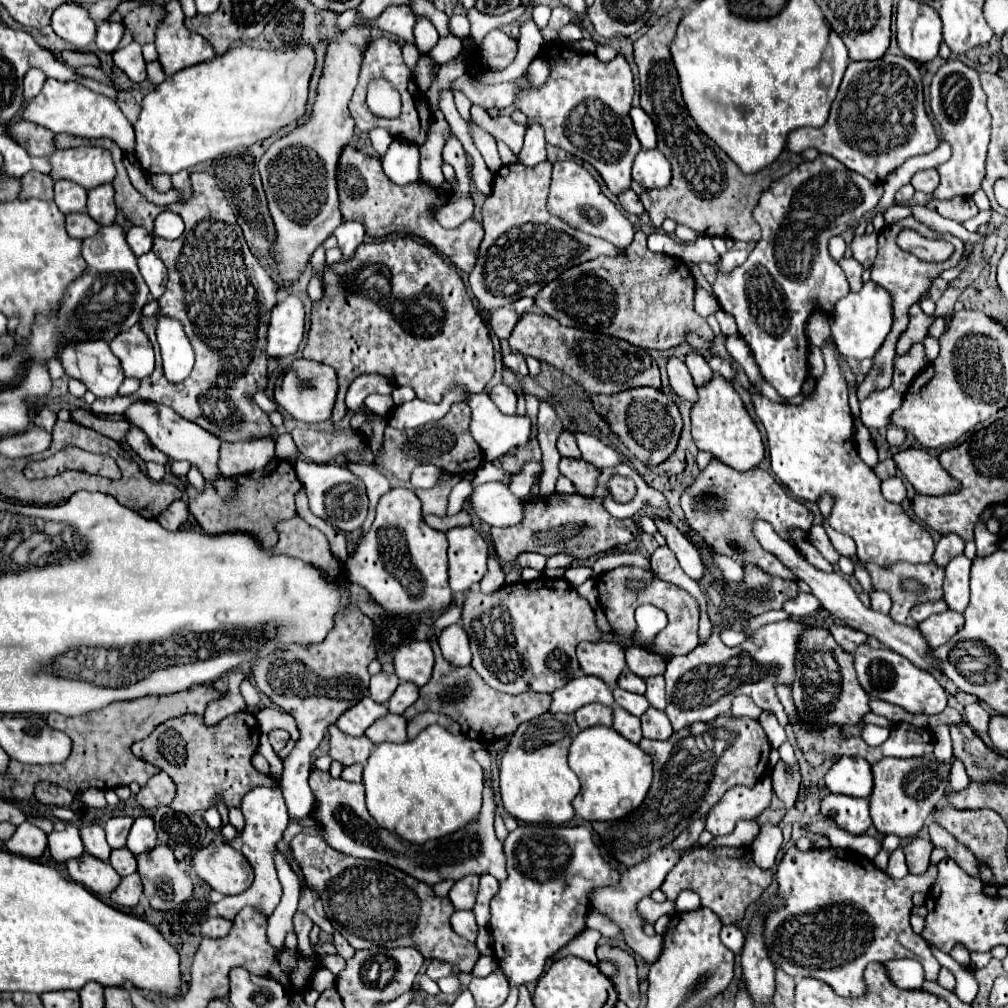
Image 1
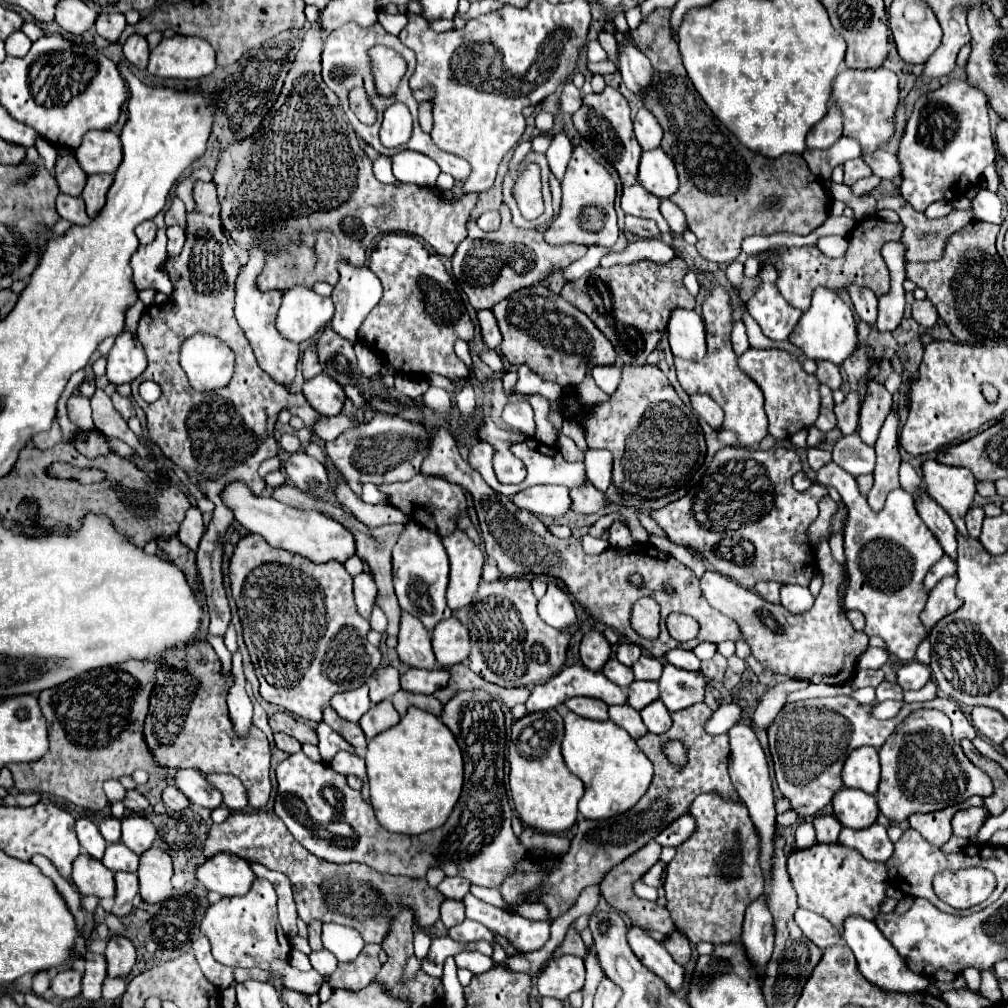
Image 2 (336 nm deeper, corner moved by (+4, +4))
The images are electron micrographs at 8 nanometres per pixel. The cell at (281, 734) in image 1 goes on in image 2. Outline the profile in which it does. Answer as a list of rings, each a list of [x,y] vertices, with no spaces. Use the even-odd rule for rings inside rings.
[[[274,734],[274,742],[276,742],[276,748],[286,754],[294,754],[294,752],[302,750],[302,744],[288,734]]]

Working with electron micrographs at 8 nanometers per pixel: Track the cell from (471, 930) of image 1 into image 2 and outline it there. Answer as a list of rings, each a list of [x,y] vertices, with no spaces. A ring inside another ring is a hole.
[[[444,900],[440,906],[440,920],[444,922],[446,928],[452,928],[452,926],[464,922],[464,902]]]

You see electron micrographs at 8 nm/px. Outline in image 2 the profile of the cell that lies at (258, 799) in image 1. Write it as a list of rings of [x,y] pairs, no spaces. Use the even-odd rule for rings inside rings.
[[[256,878],[250,892],[238,898],[222,898],[212,904],[200,924],[202,934],[212,944],[212,954],[220,964],[232,968],[262,968],[274,972],[284,988],[296,990],[300,994],[318,994],[322,976],[316,970],[300,972],[290,966],[290,942],[278,932],[278,914],[276,914],[276,892],[268,880]]]

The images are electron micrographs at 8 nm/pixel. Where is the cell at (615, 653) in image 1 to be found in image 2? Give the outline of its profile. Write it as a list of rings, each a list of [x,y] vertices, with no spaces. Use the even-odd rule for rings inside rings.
[[[590,630],[588,634],[582,636],[580,658],[586,668],[602,670],[604,664],[610,660],[610,654],[612,654],[610,642],[604,638],[604,634],[600,630]]]

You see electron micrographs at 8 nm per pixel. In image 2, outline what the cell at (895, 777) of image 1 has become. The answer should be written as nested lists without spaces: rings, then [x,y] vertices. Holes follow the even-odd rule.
[[[914,710],[912,714],[908,714],[902,720],[902,724],[898,724],[894,736],[890,736],[890,740],[886,740],[886,744],[880,748],[880,762],[882,762],[882,780],[876,798],[880,812],[892,822],[902,822],[916,812],[936,812],[952,804],[960,804],[972,796],[986,798],[992,794],[994,788],[990,776],[984,774],[980,768],[976,768],[962,752],[962,746],[954,742],[950,718],[946,718],[946,714],[938,710]]]

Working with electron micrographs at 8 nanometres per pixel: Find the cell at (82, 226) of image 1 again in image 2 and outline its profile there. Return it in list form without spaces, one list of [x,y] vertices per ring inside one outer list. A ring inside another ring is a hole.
[[[60,194],[58,200],[56,200],[56,210],[58,214],[72,222],[72,224],[78,224],[78,226],[86,226],[90,224],[90,218],[86,214],[86,206],[84,206],[84,200],[78,196],[78,198],[72,198],[72,196],[66,196],[66,194]]]

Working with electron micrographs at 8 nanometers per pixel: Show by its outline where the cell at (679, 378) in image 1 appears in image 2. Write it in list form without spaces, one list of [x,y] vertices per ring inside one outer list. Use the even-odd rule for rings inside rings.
[[[694,394],[694,396],[690,396],[690,402],[692,402],[692,408],[696,414],[700,414],[714,430],[720,430],[722,420],[724,420],[724,412],[710,396]]]

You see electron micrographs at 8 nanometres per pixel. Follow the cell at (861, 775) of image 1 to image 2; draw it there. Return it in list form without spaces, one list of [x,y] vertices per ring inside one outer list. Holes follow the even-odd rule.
[[[862,746],[854,750],[842,770],[844,786],[858,788],[868,794],[876,794],[880,782],[880,760],[878,750],[872,746]]]

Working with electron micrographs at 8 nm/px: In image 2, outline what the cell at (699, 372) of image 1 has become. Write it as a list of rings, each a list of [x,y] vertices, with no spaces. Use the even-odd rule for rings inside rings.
[[[678,308],[670,314],[668,320],[668,340],[674,356],[686,360],[702,360],[706,354],[706,338],[704,324],[696,310]]]

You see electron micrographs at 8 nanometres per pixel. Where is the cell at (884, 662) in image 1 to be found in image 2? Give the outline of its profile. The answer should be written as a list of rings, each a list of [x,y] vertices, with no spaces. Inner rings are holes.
[[[908,662],[898,670],[898,684],[904,690],[920,690],[928,680],[930,680],[930,670],[920,662]]]

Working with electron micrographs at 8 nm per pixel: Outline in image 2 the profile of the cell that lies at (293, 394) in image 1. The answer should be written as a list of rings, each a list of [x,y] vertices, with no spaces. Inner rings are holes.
[[[318,374],[304,384],[304,396],[324,416],[338,416],[346,402],[344,388],[328,374]]]

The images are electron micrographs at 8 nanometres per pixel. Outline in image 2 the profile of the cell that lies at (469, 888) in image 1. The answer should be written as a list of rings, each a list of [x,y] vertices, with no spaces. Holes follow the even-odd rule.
[[[456,876],[456,878],[444,878],[440,884],[438,884],[438,890],[446,896],[446,898],[452,898],[452,900],[462,900],[468,890],[470,890],[470,882],[468,880],[462,880],[462,876]]]

